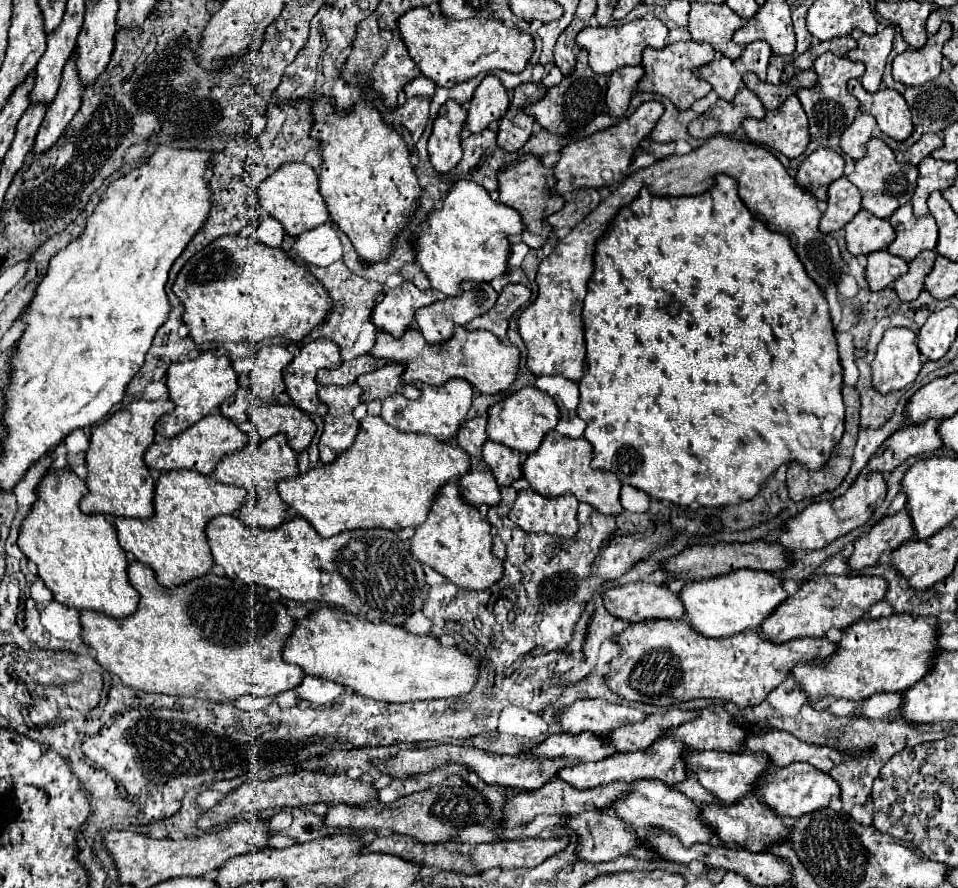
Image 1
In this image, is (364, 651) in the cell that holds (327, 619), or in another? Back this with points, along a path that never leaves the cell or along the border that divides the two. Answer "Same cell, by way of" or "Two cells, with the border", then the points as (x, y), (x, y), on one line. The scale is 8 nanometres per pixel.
Same cell, by way of (352, 647)

